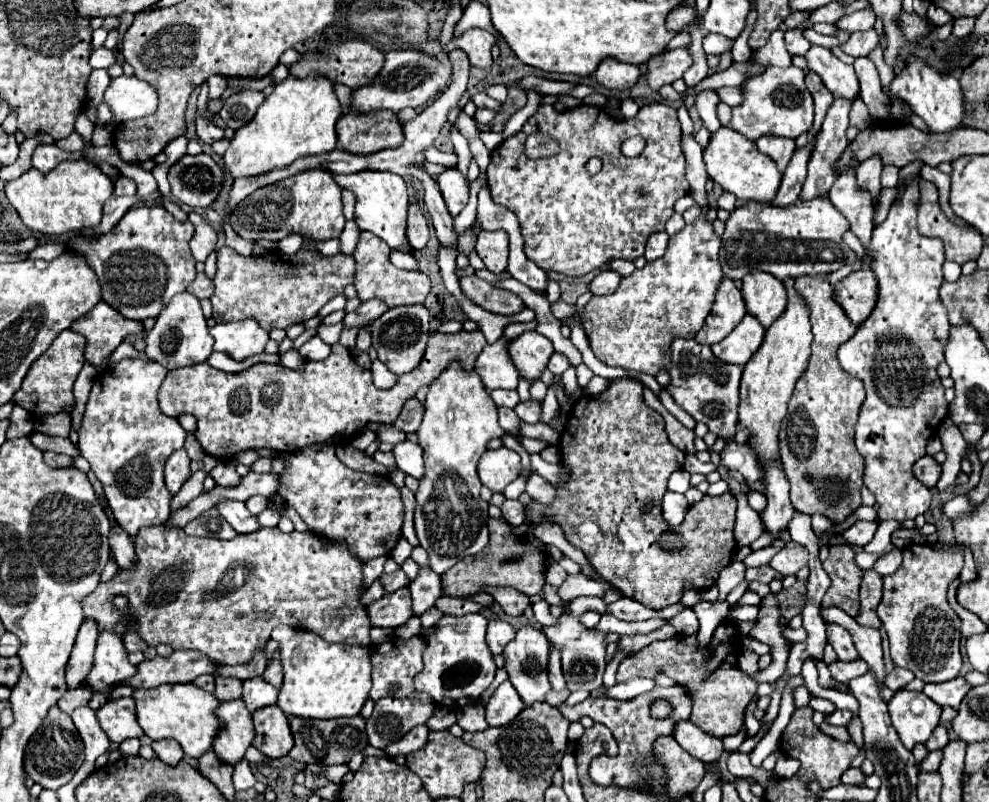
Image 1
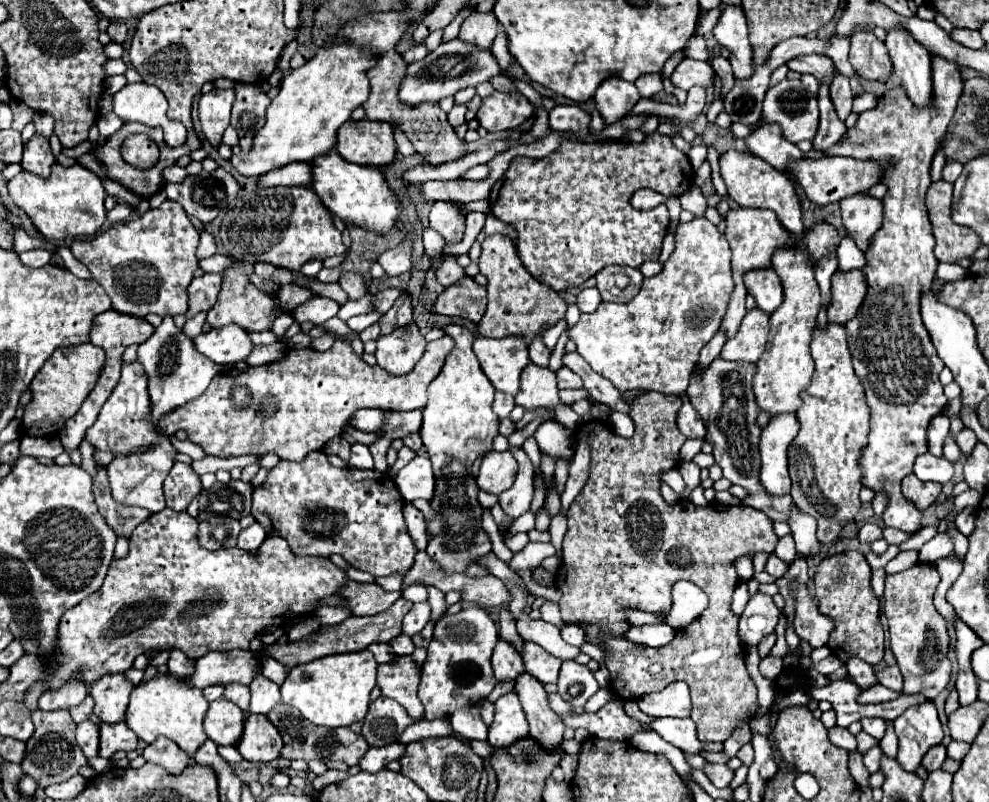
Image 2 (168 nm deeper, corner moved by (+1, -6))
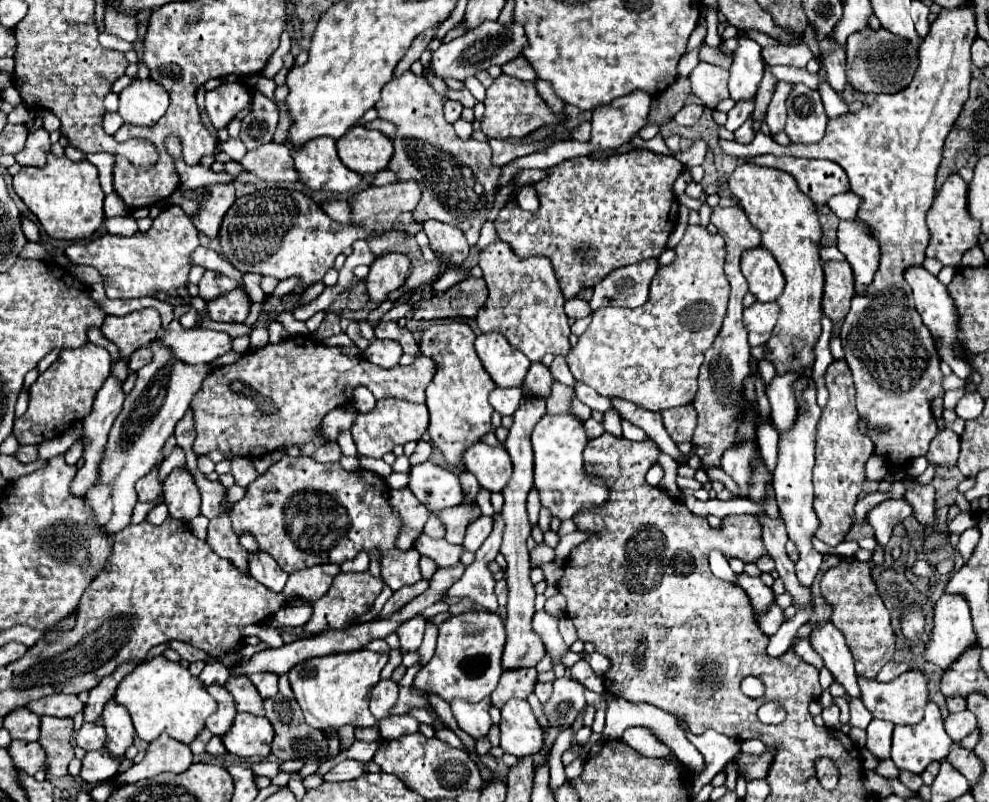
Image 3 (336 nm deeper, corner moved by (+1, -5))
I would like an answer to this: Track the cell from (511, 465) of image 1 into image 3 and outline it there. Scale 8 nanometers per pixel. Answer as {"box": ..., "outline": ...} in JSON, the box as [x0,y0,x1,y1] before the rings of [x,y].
{"box":[464,444,510,492],"outline":[[[474,444],[464,454],[466,470],[472,472],[480,486],[490,492],[502,492],[506,482],[510,480],[510,456],[506,454],[504,446],[488,446],[488,444]]]}

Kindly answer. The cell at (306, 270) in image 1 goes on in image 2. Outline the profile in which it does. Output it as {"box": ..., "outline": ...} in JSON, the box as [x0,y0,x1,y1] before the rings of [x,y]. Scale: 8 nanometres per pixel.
{"box":[208,261,280,333],"outline":[[[234,261],[234,267],[224,271],[224,281],[222,281],[222,289],[218,295],[216,305],[208,311],[208,323],[212,327],[224,327],[224,325],[240,325],[244,331],[254,333],[254,331],[268,331],[272,321],[280,315],[276,299],[258,291],[250,281],[248,275],[252,273],[252,263],[238,263]]]}

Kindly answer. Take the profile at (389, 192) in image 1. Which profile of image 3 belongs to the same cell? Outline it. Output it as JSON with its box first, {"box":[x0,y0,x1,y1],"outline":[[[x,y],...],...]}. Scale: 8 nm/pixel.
{"box":[292,138,362,196],"outline":[[[314,138],[300,150],[292,150],[300,180],[312,190],[324,190],[334,194],[352,196],[360,188],[362,176],[348,170],[336,154],[334,138]]]}

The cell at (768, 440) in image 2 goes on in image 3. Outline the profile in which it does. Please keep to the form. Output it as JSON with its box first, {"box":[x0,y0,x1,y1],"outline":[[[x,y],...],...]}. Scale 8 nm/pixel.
{"box":[766,374,798,436],"outline":[[[796,374],[774,376],[766,390],[766,396],[770,400],[770,418],[780,436],[786,434],[786,430],[792,430],[794,422],[798,420],[798,406],[790,392],[794,380],[798,380]]]}

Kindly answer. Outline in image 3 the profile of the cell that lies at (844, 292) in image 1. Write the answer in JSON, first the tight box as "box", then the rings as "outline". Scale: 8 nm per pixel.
{"box":[822,262,854,322],"outline":[[[826,262],[824,264],[824,298],[822,312],[832,320],[840,322],[850,310],[850,300],[854,298],[854,272],[848,262]]]}

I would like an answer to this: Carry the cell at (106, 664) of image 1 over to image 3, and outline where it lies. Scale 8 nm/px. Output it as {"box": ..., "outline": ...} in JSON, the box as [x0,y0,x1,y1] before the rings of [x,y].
{"box":[102,698,134,756],"outline":[[[110,698],[102,712],[102,724],[106,728],[106,748],[112,756],[122,756],[134,738],[134,728],[128,710]]]}

